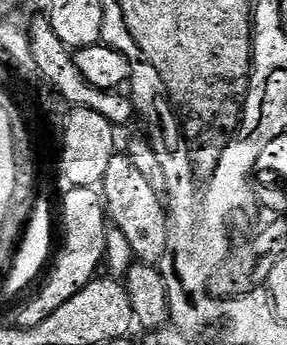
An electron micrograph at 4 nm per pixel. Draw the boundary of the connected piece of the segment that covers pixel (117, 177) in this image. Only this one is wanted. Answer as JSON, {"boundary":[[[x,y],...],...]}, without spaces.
{"boundary":[[[116,153],[109,161],[109,169],[105,169],[101,184],[101,198],[108,220],[125,233],[125,241],[129,241],[135,259],[140,263],[158,264],[167,251],[169,216],[164,200],[148,186],[144,175],[133,165],[128,154]]]}

